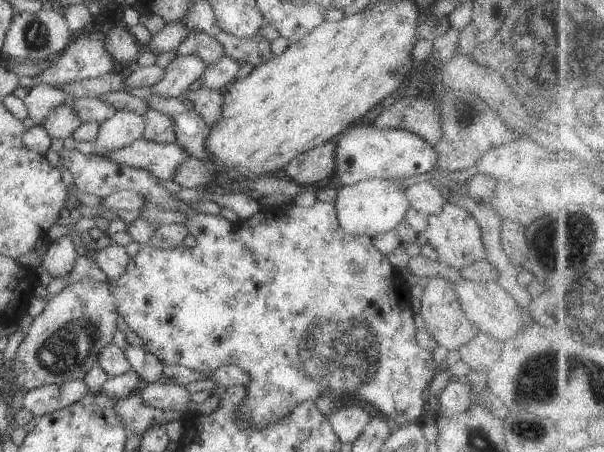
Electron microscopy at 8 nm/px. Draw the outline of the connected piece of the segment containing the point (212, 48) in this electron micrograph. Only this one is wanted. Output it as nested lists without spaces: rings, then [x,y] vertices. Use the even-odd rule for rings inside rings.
[[[190,30],[188,36],[176,48],[176,52],[178,55],[196,54],[204,60],[207,67],[225,55],[224,46],[216,38],[198,30]]]

